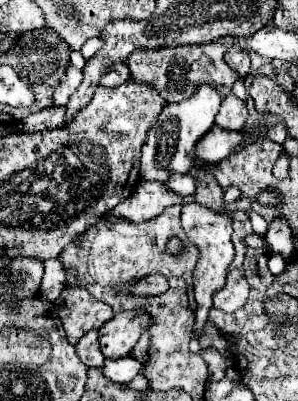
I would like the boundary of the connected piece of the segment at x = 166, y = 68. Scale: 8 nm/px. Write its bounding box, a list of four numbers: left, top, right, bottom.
[127,38,239,104]

